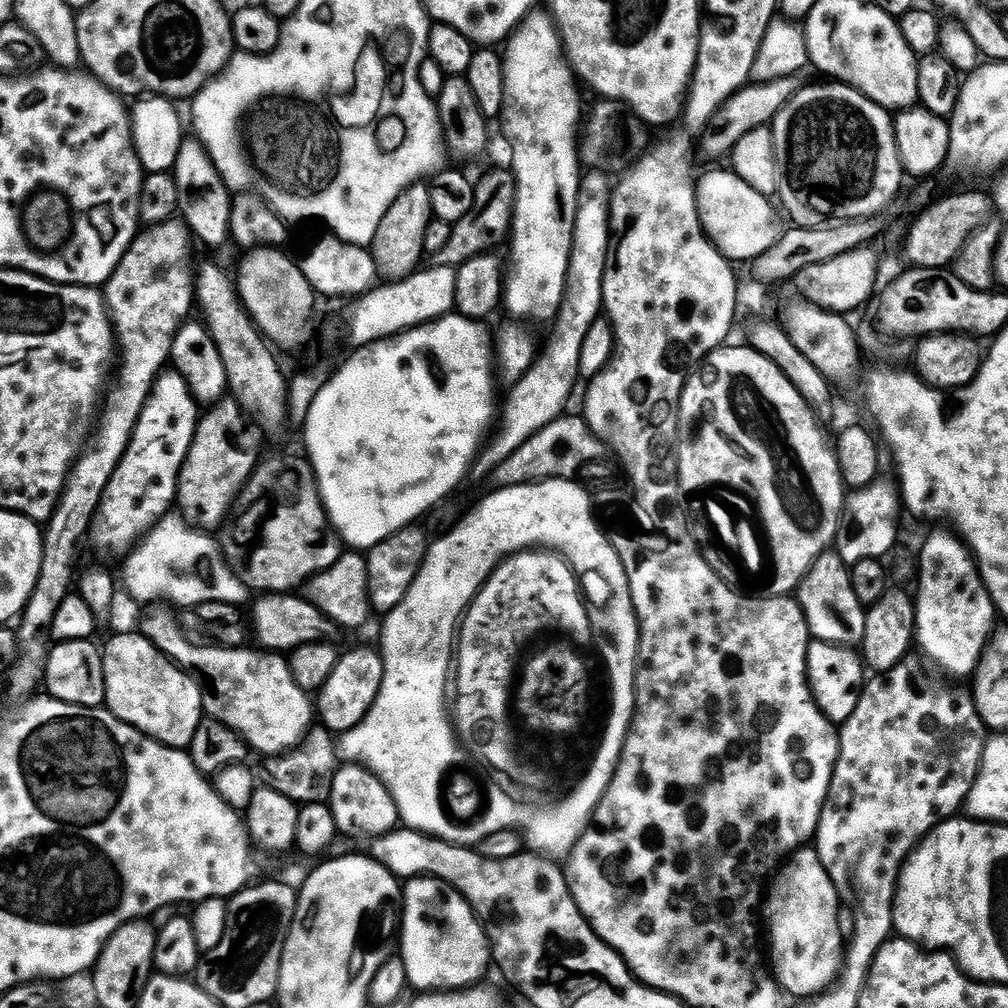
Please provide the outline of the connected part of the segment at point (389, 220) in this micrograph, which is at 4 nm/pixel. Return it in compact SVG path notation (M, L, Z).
M427 183L411 184L402 194L398 194L398 198L394 198L394 206L386 210L377 230L377 236L370 245L373 262L385 281L405 280L421 267L420 259L425 259L426 256L424 251L426 226L430 226L433 218Z

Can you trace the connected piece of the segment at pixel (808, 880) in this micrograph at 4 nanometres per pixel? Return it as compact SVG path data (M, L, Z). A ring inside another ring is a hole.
M805 846L801 851L804 856L793 852L787 863L775 873L762 904L762 916L768 919L767 939L776 936L770 942L772 964L776 967L775 983L789 997L814 998L829 989L841 975L846 939L839 933L838 914L842 901L830 874L826 874L820 855L812 856L815 847Z

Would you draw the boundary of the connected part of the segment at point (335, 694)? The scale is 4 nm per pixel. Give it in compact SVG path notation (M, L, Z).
M375 647L373 648L356 648L353 652L345 651L341 655L338 666L334 666L334 674L330 674L330 682L326 682L326 686L320 688L318 720L328 732L343 734L351 728L357 728L374 706L384 681L384 657Z

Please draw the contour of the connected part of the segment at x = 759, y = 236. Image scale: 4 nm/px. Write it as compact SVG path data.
M712 172L698 186L700 202L700 220L704 224L704 232L713 246L722 255L733 262L748 260L754 262L770 246L780 241L782 227L776 212L772 209L773 201L763 196L750 182L742 182L736 172Z

